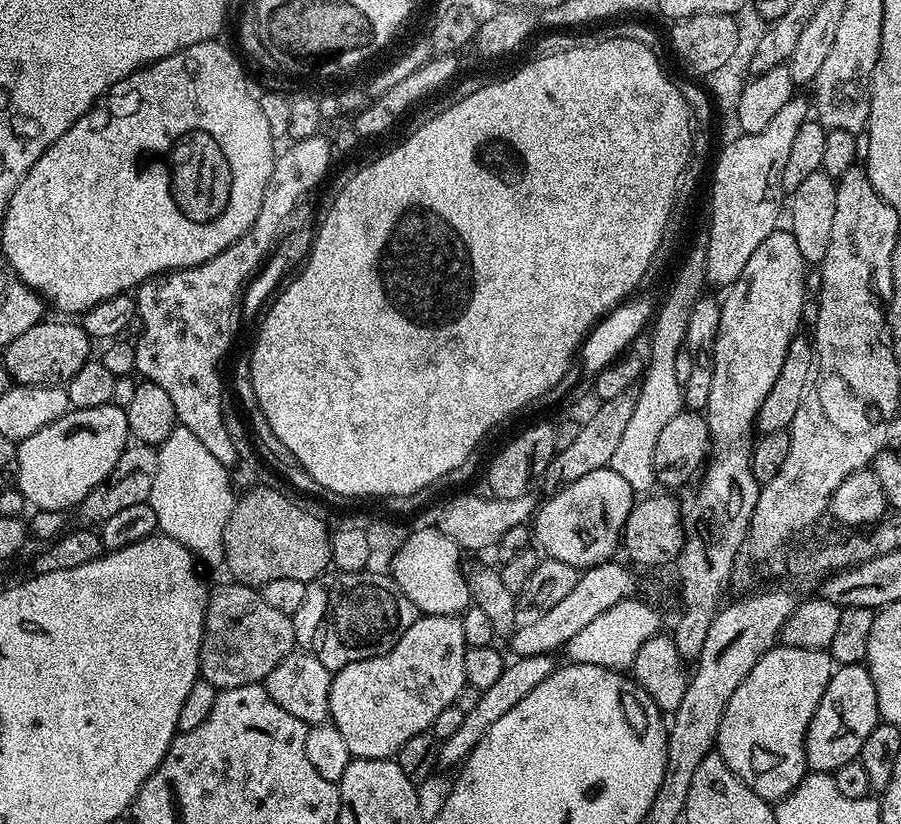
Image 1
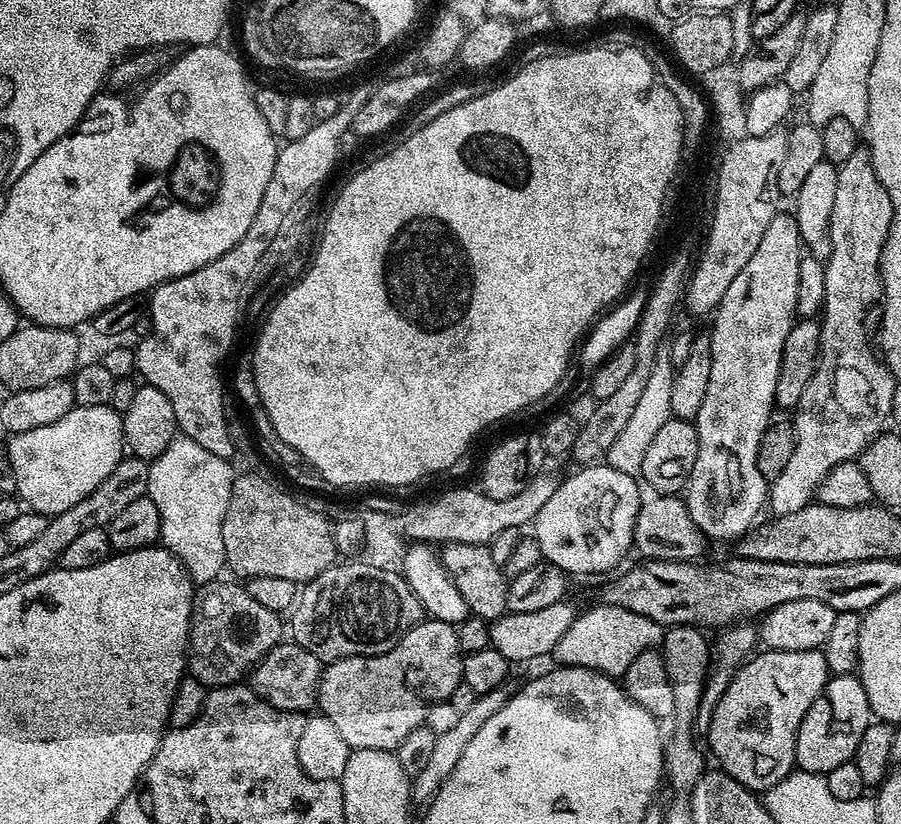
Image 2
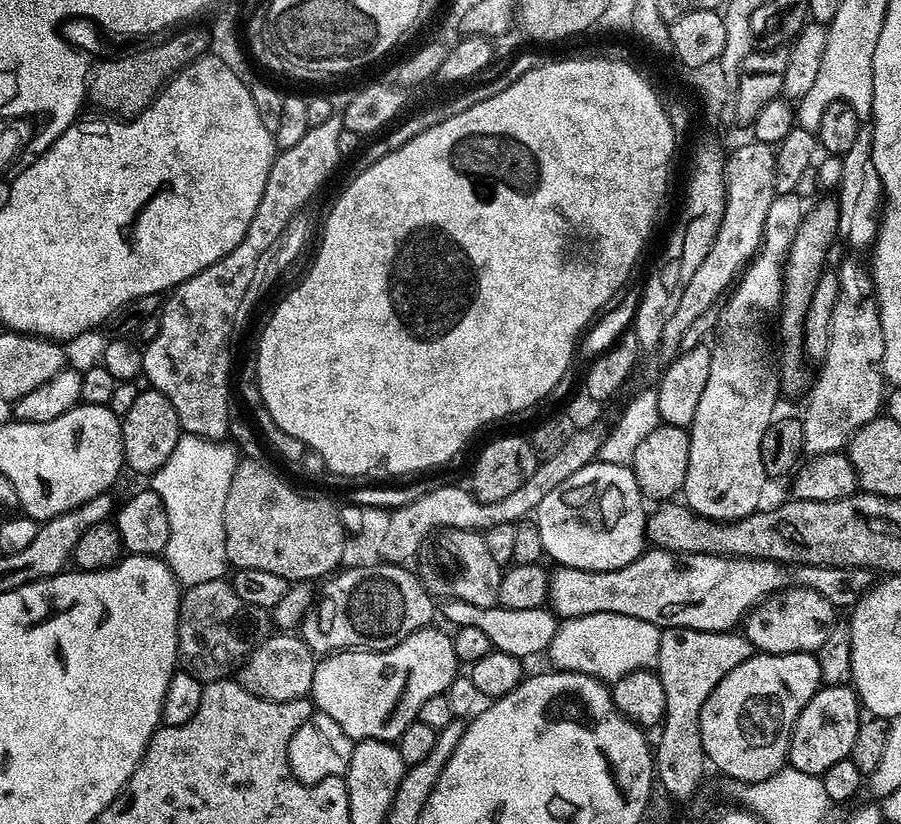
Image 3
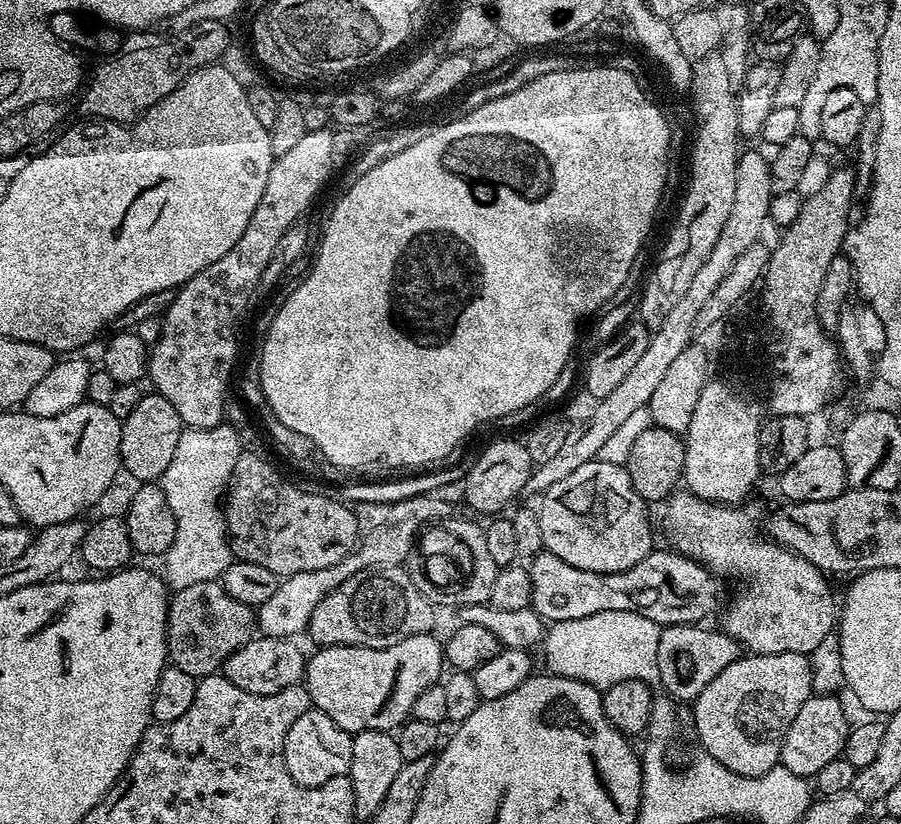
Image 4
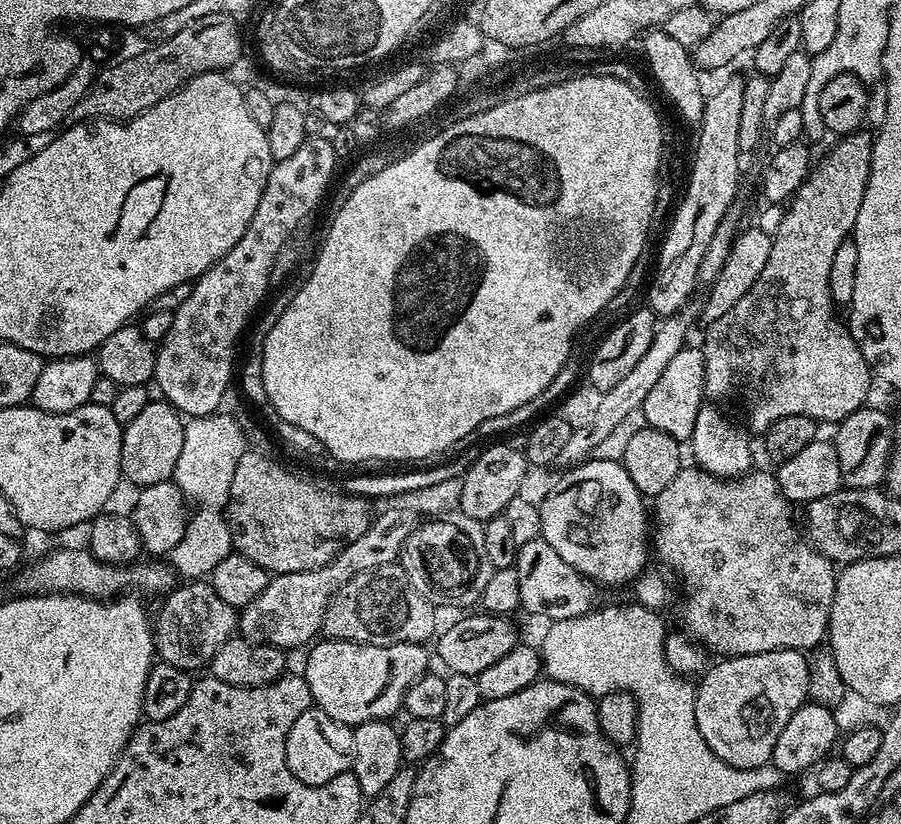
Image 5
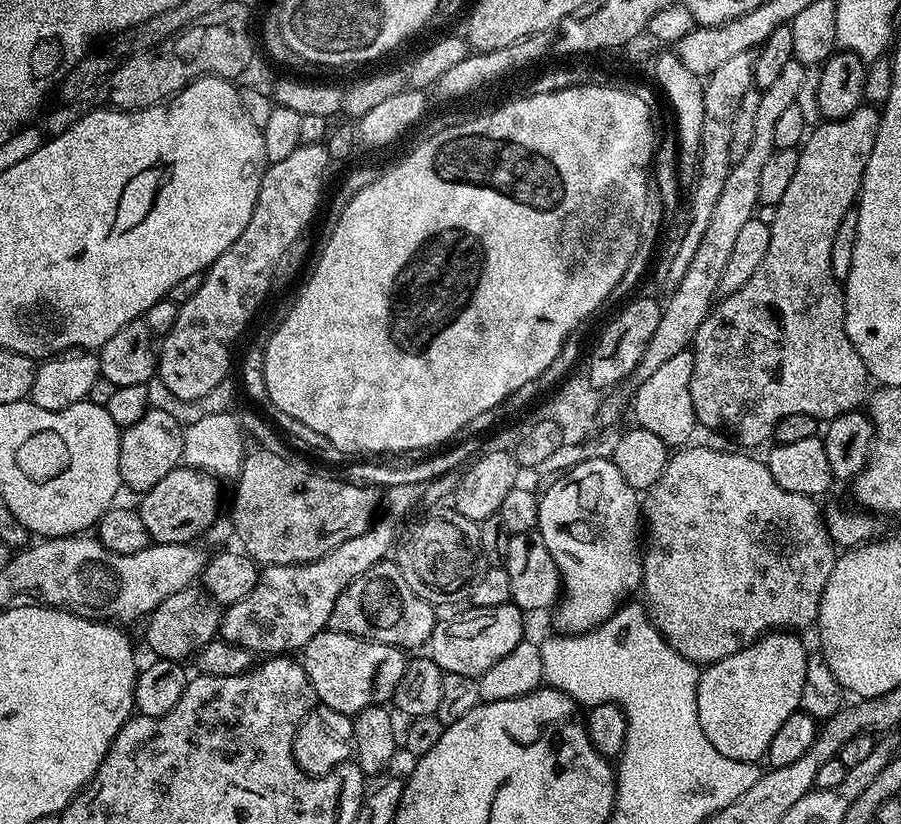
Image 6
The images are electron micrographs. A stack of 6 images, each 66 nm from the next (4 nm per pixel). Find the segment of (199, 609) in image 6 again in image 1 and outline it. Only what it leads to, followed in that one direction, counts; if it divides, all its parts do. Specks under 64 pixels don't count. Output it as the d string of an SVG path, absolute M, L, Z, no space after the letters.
M227 583L208 593L200 647L201 677L218 690L261 683L297 647L291 616L271 608L249 584Z

